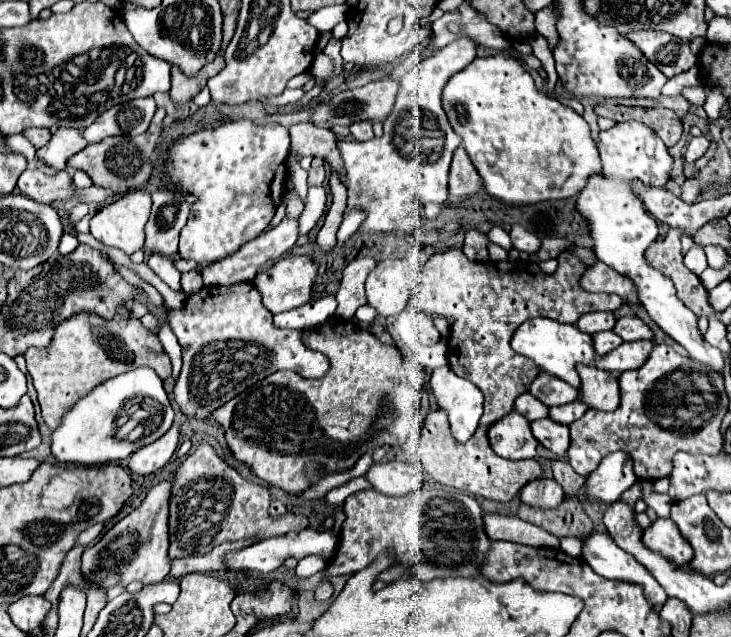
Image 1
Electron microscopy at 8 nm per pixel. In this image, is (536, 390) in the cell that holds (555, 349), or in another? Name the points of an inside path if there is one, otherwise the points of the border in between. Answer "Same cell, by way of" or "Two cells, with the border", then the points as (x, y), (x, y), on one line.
Two cells, with the border (543, 371), (556, 376), (556, 378), (561, 378), (570, 386), (579, 389)

